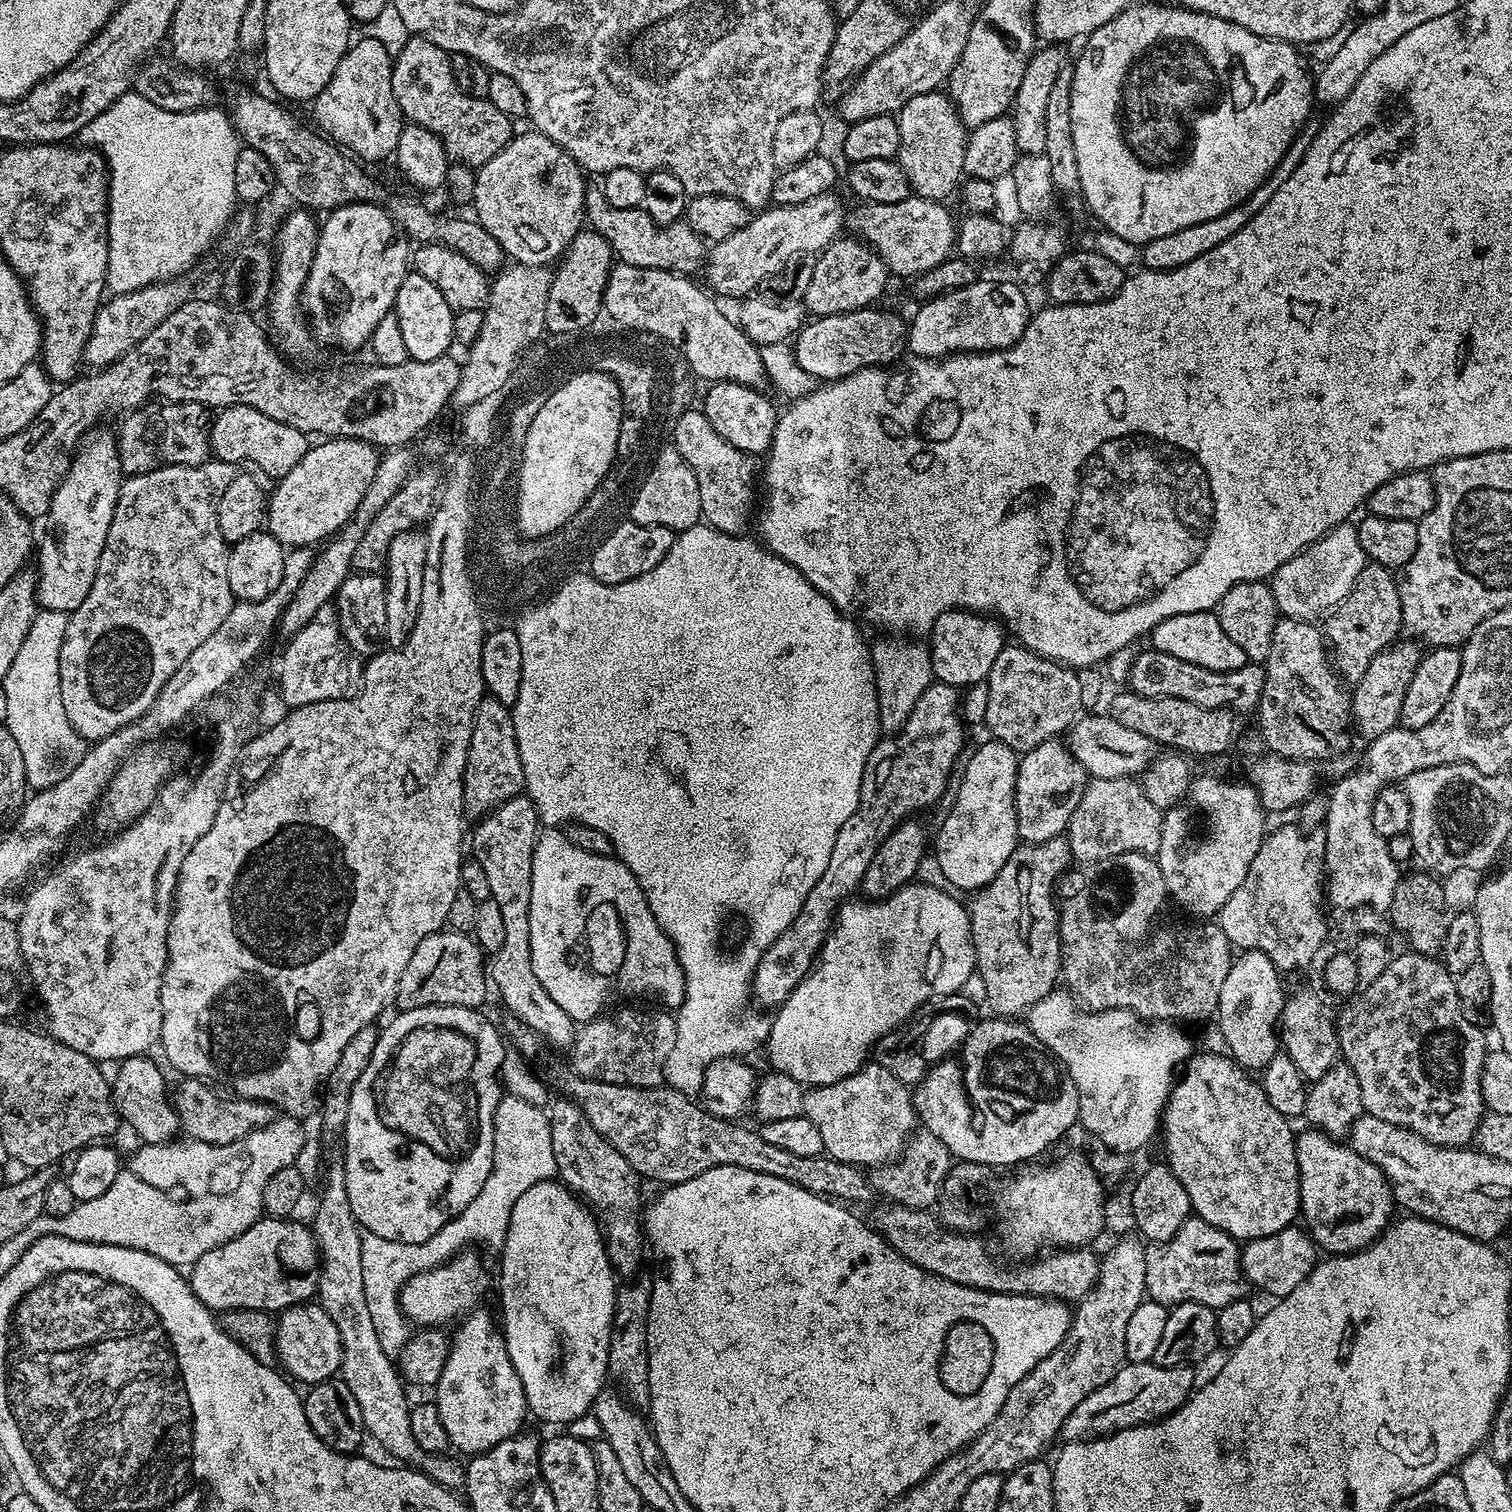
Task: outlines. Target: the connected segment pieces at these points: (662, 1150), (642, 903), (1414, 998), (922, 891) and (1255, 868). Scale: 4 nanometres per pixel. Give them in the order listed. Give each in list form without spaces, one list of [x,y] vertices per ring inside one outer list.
[[[564,1064],[549,1066],[547,1083],[557,1084],[564,1091],[561,1093],[572,1099],[586,1114],[590,1126],[594,1126],[594,1130],[598,1130],[598,1134],[602,1134],[602,1138],[606,1138],[606,1142],[610,1142],[610,1146],[614,1146],[614,1150],[630,1162],[636,1175],[645,1181],[657,1180],[660,1186],[682,1184],[690,1178],[698,1178],[698,1174],[706,1174],[706,1170],[734,1166],[754,1170],[754,1174],[782,1178],[782,1182],[802,1186],[802,1190],[810,1190],[810,1194],[849,1205],[873,1199],[869,1177],[865,1173],[863,1176],[860,1173],[863,1171],[855,1164],[838,1162],[827,1154],[807,1156],[782,1150],[766,1142],[755,1127],[747,1128],[740,1124],[744,1122],[718,1118],[693,1097],[671,1086],[635,1088],[629,1084],[591,1080]]]
[[[552,826],[541,831],[540,837],[536,839],[534,854],[532,855],[532,885],[530,886],[530,958],[534,966],[534,974],[538,982],[542,982],[542,990],[570,1014],[570,1018],[577,1025],[583,1026],[589,1020],[596,1019],[597,1016],[607,1013],[613,1006],[621,1003],[620,996],[641,996],[644,1000],[656,999],[657,1005],[668,1010],[679,1010],[684,1005],[684,995],[686,994],[686,978],[680,965],[680,958],[676,953],[676,948],[672,945],[672,940],[668,937],[667,931],[658,926],[654,914],[644,897],[644,889],[634,878],[634,874],[615,855],[603,856],[602,854],[590,854],[590,850],[582,850],[582,846],[574,843],[571,835],[559,827]]]
[[[1404,950],[1401,956],[1393,955],[1386,970],[1352,1001],[1338,1012],[1334,1021],[1339,1055],[1354,1070],[1358,1086],[1362,1086],[1364,1112],[1402,1126],[1443,1148],[1467,1145],[1486,1115],[1480,1089],[1486,1047],[1481,1029],[1464,1016],[1452,973],[1444,969],[1439,959]]]
[[[913,882],[900,888],[894,895],[887,896],[885,900],[874,900],[869,902],[867,899],[849,899],[840,905],[835,920],[832,922],[832,931],[828,933],[821,946],[818,959],[816,960],[811,972],[805,976],[804,981],[798,985],[786,998],[786,1002],[775,1009],[771,1017],[770,1027],[766,1033],[766,1045],[768,1044],[768,1060],[773,1069],[790,1078],[794,1078],[799,1084],[805,1086],[823,1085],[836,1083],[850,1074],[854,1074],[863,1068],[866,1061],[873,1055],[874,1049],[888,1033],[895,1033],[900,1028],[899,1024],[904,1019],[916,1014],[925,1003],[935,1000],[938,996],[954,995],[959,993],[964,987],[963,984],[968,979],[973,979],[976,972],[976,951],[972,945],[972,923],[968,917],[968,908],[960,905],[951,891],[944,888],[935,888],[932,884],[923,882]]]
[[[1300,826],[1269,831],[1260,843],[1242,886],[1230,894],[1230,898],[1220,907],[1218,923],[1226,934],[1229,944],[1240,950],[1261,952],[1274,962],[1281,973],[1288,974],[1295,968],[1307,969],[1318,946],[1329,939],[1328,928],[1324,925],[1326,909],[1325,861],[1326,838],[1323,831],[1305,830]]]

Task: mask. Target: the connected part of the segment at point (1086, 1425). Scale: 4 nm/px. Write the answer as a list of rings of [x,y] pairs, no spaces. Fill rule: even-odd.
[[[1151,1362],[1144,1364],[1125,1363],[1116,1371],[1114,1378],[1110,1378],[1110,1382],[1106,1382],[1106,1386],[1098,1386],[1098,1390],[1094,1390],[1094,1394],[1082,1398],[1082,1402],[1078,1402],[1078,1406],[1074,1406],[1074,1410],[1066,1418],[1062,1429],[1063,1439],[1071,1442],[1098,1436],[1109,1436],[1112,1432],[1126,1430],[1136,1424],[1151,1424],[1164,1419],[1172,1412],[1177,1412],[1197,1387],[1198,1379],[1196,1380],[1194,1369],[1195,1367],[1183,1364],[1173,1368],[1163,1368]]]

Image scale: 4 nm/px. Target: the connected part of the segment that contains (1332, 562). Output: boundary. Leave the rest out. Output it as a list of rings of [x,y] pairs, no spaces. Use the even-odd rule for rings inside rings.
[[[1352,522],[1340,524],[1316,543],[1308,545],[1303,552],[1290,558],[1290,562],[1283,564],[1270,577],[1272,597],[1281,617],[1316,622],[1348,597],[1366,563],[1356,529],[1357,525]]]

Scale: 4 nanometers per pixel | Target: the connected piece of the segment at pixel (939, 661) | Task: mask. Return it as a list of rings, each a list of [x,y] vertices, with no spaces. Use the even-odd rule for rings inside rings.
[[[967,610],[944,612],[933,622],[930,633],[933,677],[941,684],[952,684],[959,689],[963,689],[964,684],[983,685],[990,674],[990,666],[994,666],[994,658],[1006,647],[1004,636],[1001,621],[991,615]]]

